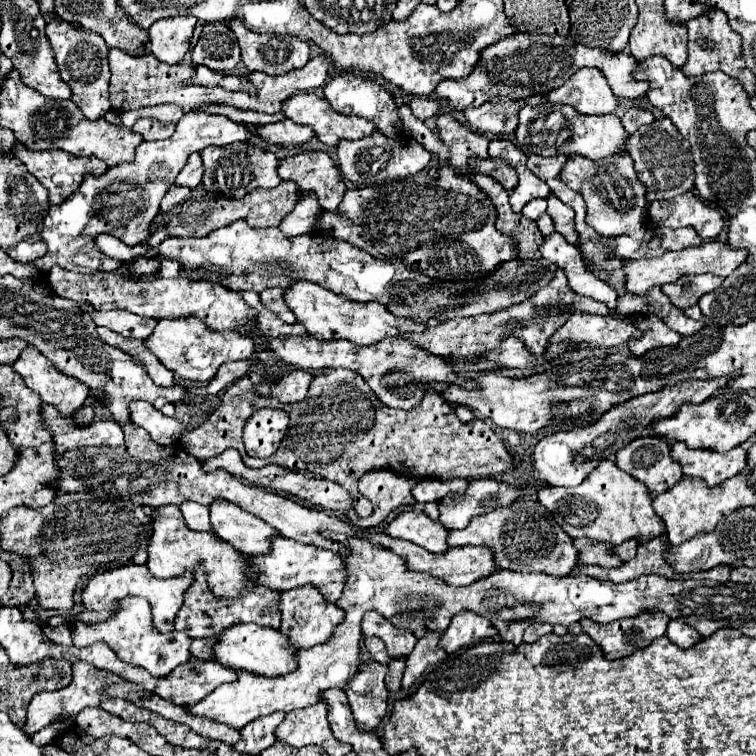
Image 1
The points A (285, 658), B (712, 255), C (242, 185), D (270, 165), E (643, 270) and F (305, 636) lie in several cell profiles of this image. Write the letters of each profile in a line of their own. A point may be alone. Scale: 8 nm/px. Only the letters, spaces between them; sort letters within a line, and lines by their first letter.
A
B E
C D
F

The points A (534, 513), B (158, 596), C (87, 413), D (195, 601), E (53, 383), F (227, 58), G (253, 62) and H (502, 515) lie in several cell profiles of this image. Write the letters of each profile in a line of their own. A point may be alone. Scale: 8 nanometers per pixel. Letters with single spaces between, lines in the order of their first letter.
A H
B
C
D
E
F
G

